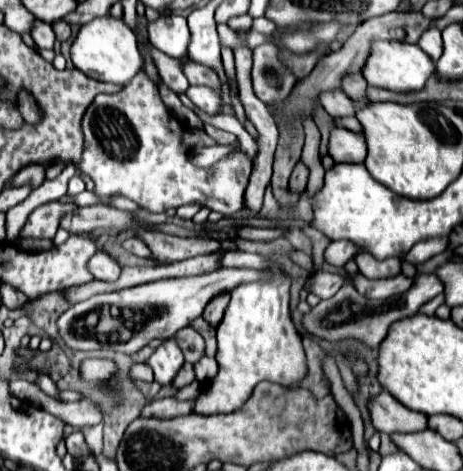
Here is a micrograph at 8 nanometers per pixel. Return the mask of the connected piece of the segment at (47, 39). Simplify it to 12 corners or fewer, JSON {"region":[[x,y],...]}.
{"region":[[35,21],[31,37],[41,49],[53,49],[53,29],[45,21]]}

